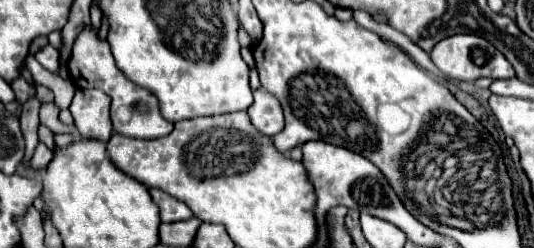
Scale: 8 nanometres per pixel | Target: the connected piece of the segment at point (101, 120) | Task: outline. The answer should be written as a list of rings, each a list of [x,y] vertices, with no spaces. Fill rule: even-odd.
[[[75,89],[75,97],[69,105],[69,111],[75,119],[75,127],[85,139],[109,141],[111,137],[111,117],[109,117],[111,99],[101,89]]]

